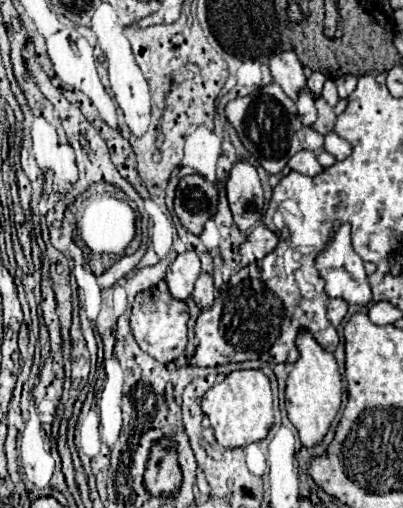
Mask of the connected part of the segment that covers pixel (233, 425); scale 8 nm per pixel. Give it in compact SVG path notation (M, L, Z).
M238 370L226 376L224 382L212 386L202 398L202 410L210 418L216 440L226 448L242 448L250 442L260 442L274 426L270 380L262 370Z

